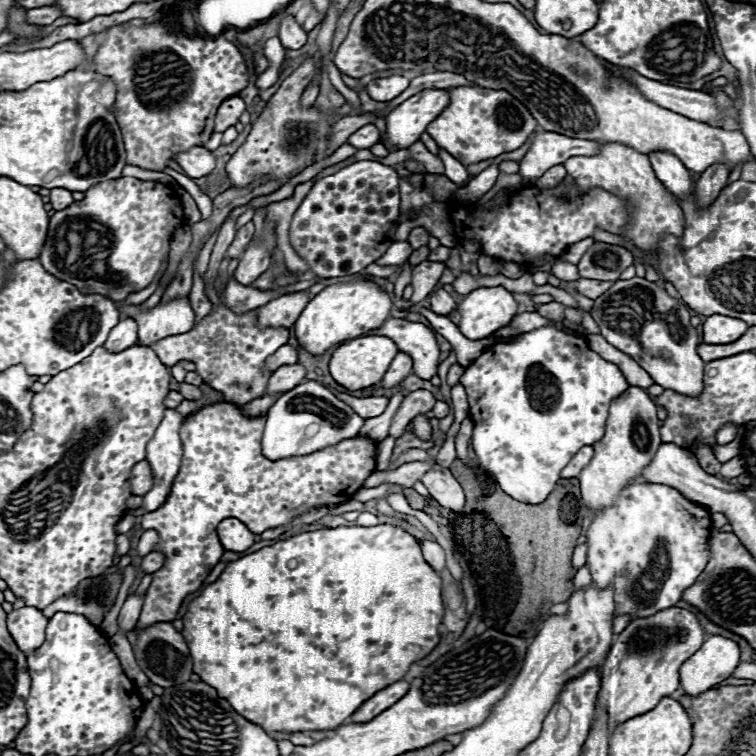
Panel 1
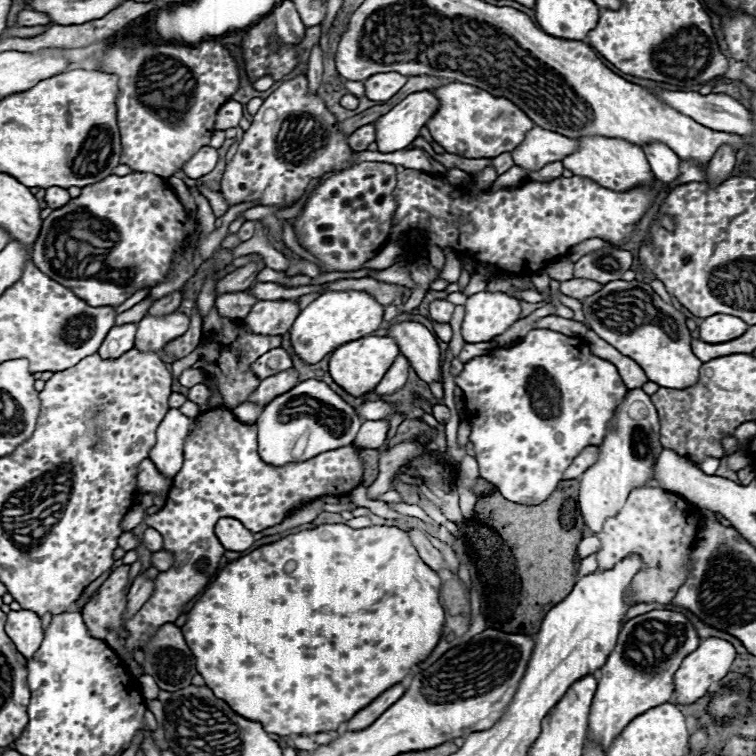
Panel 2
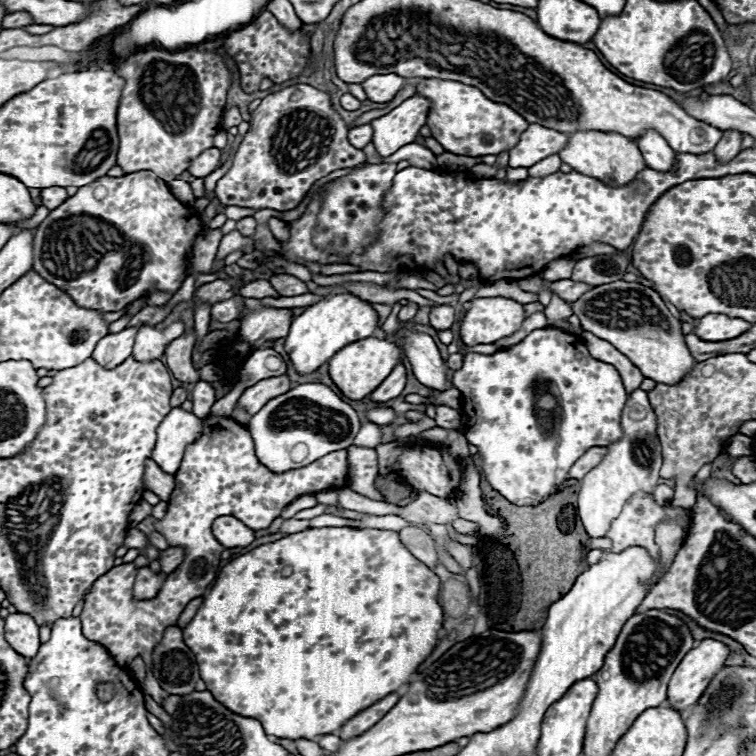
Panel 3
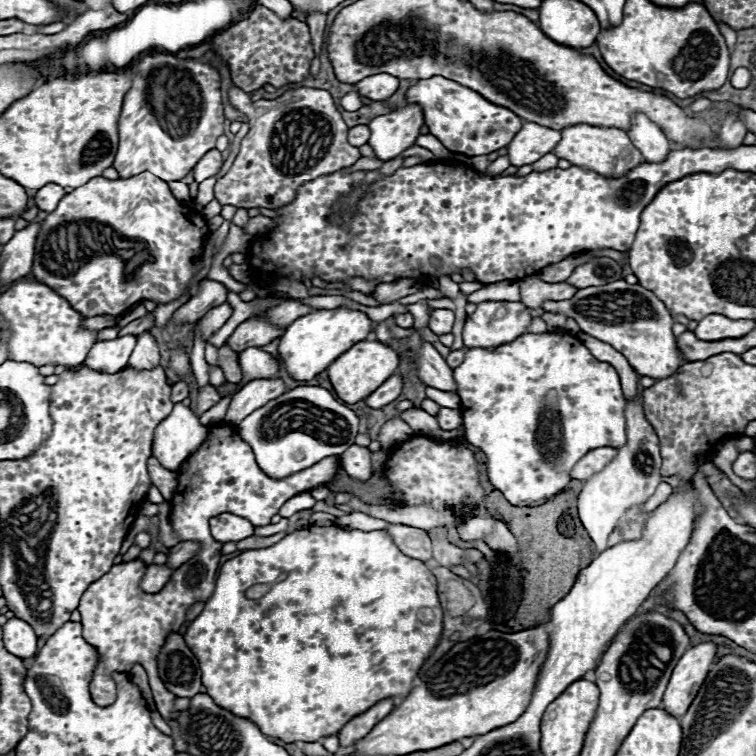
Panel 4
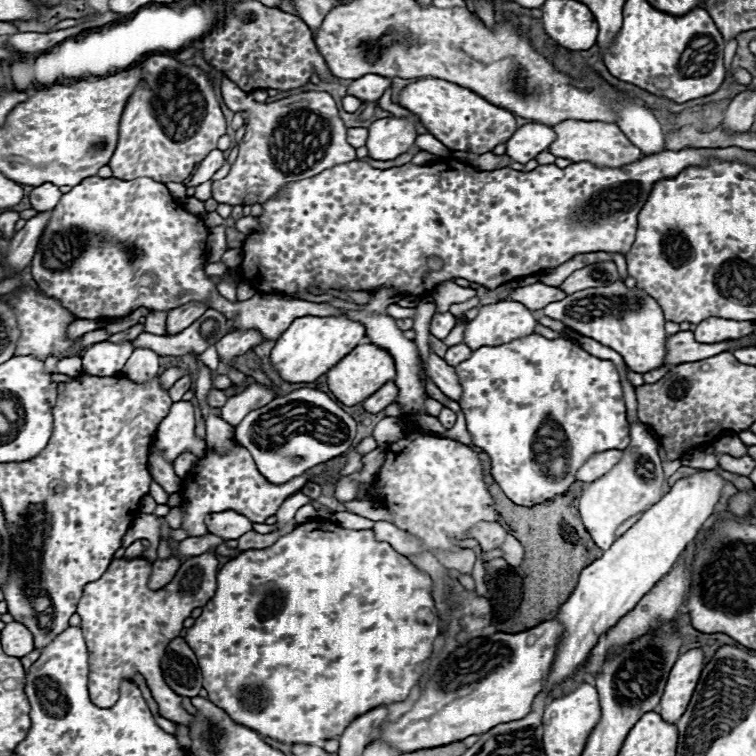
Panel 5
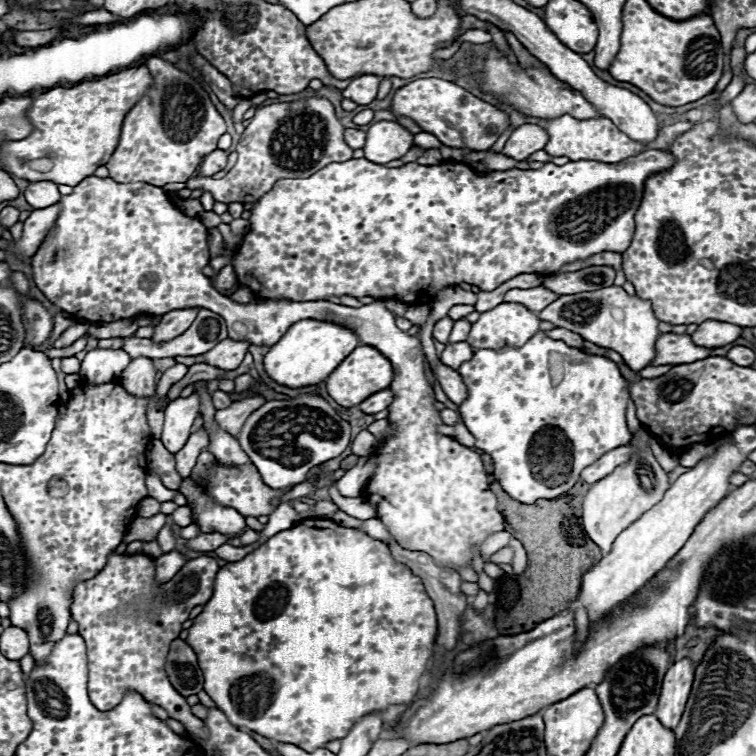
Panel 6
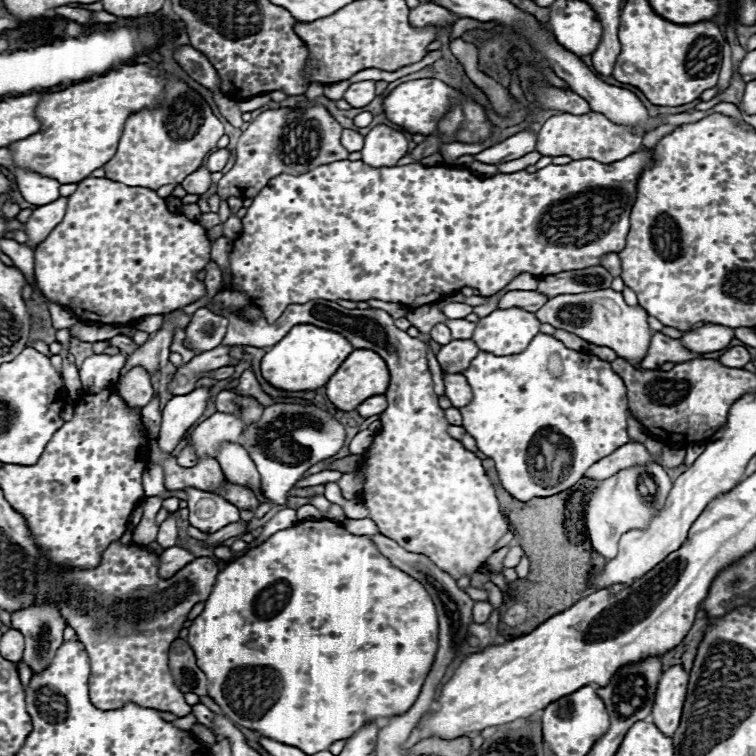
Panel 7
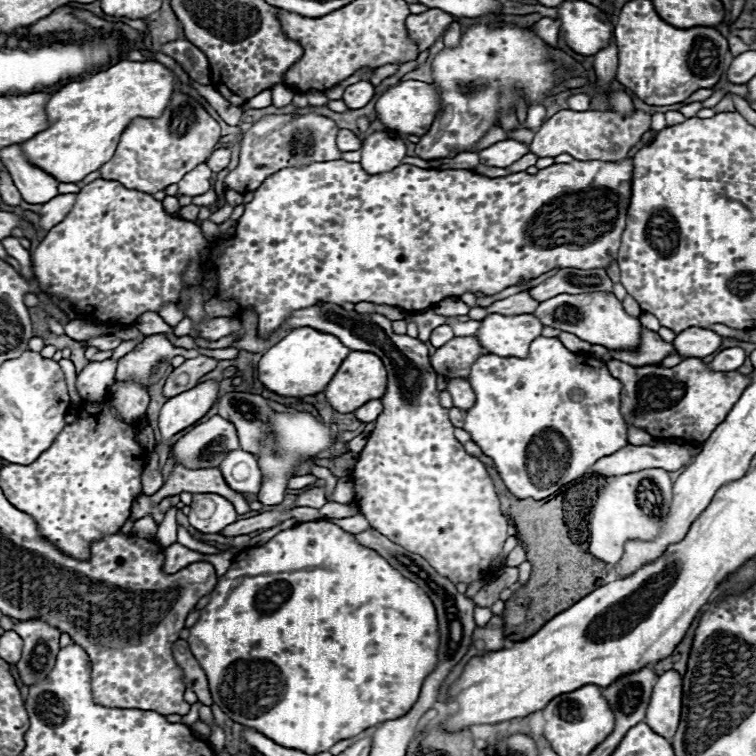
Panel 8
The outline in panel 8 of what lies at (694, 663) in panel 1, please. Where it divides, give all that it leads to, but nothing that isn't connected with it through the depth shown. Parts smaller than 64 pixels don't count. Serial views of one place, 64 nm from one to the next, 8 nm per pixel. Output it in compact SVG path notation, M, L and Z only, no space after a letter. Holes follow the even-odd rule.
M668 670L658 676L658 682L654 686L648 712L646 712L646 724L666 740L672 740L676 734L678 722L680 722L680 710L682 710L682 674L676 670Z

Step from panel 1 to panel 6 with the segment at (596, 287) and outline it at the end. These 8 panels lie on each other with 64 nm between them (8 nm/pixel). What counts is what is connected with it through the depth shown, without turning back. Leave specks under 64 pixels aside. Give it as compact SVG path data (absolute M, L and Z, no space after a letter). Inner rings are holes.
M536 286L536 288L514 288L510 292L506 292L504 302L522 302L528 310L544 310L550 302L558 300L560 296L554 294L552 290L544 288L544 286Z

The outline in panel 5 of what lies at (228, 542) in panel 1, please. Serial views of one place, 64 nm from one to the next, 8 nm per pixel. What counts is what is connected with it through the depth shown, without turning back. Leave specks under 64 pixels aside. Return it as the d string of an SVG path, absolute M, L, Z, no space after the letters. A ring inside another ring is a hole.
M226 510L220 514L208 514L206 526L210 534L220 536L222 540L238 540L242 534L252 530L252 522L234 510Z

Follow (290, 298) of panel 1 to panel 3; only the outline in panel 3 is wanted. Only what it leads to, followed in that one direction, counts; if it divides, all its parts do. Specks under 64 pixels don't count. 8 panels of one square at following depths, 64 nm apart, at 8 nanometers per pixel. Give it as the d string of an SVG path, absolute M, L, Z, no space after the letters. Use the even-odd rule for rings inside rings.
M246 298L246 306L250 314L246 314L246 318L242 320L238 338L258 346L258 342L284 338L288 334L294 318L292 308L262 306L262 302L254 298Z

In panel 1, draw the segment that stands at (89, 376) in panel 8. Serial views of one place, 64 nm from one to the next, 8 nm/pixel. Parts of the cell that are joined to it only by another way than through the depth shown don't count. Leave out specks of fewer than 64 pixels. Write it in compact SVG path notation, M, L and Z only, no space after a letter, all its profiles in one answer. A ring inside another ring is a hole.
M132 318L120 320L114 330L110 330L110 336L106 340L106 350L126 350L138 342L138 326Z

